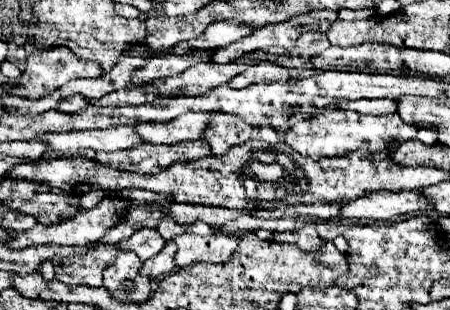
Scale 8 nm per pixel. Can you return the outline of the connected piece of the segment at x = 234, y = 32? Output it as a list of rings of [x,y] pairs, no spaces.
[[[229,21],[211,23],[211,25],[207,25],[207,31],[201,37],[177,43],[173,47],[173,53],[183,55],[183,53],[191,53],[191,51],[219,49],[219,47],[225,47],[229,43],[235,43],[235,41],[243,39],[249,33],[251,33],[251,29],[245,27],[245,25],[239,25],[239,23],[229,23]]]

